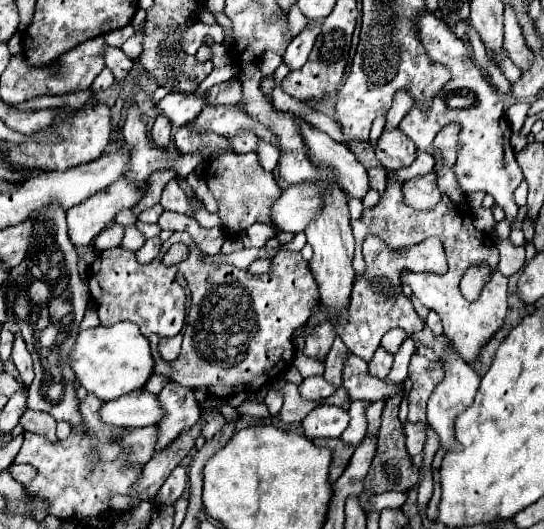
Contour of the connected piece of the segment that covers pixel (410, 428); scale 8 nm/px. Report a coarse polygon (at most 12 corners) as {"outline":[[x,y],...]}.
{"outline":[[405,423],[407,451],[421,467],[427,441],[425,423]]}

